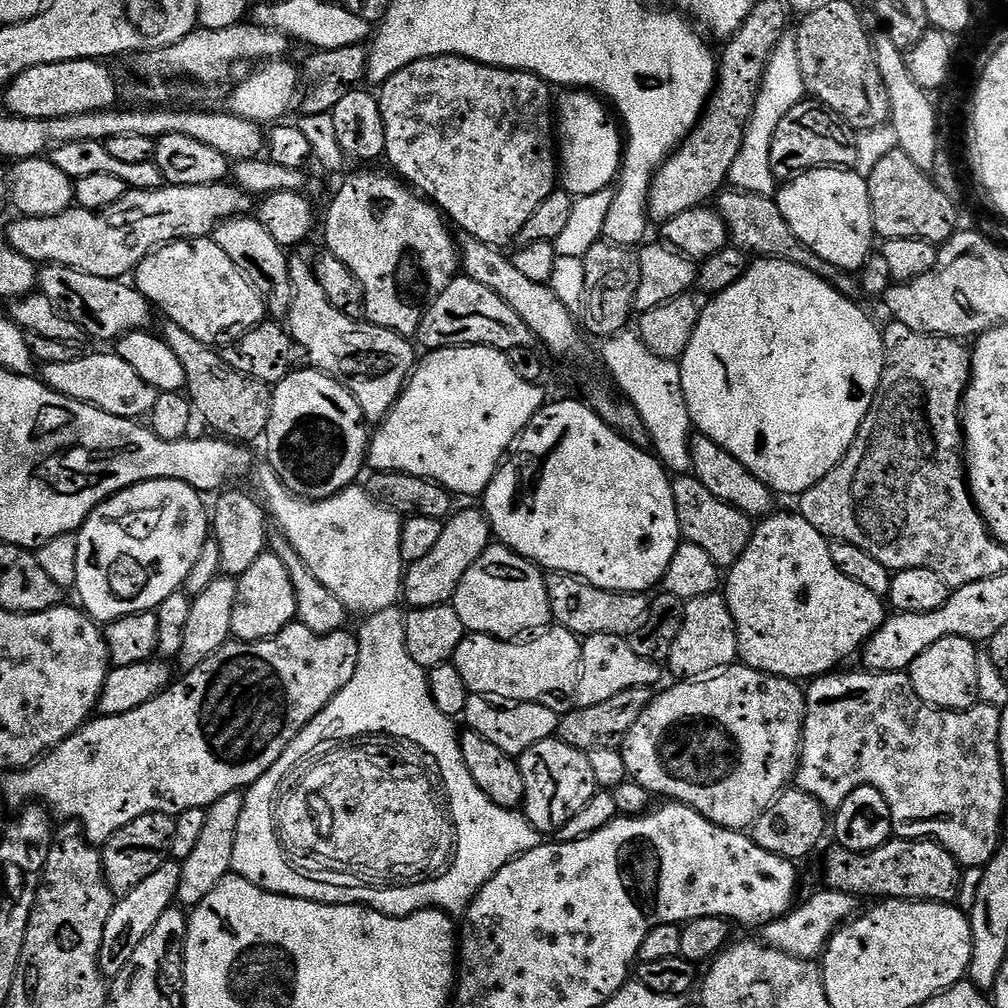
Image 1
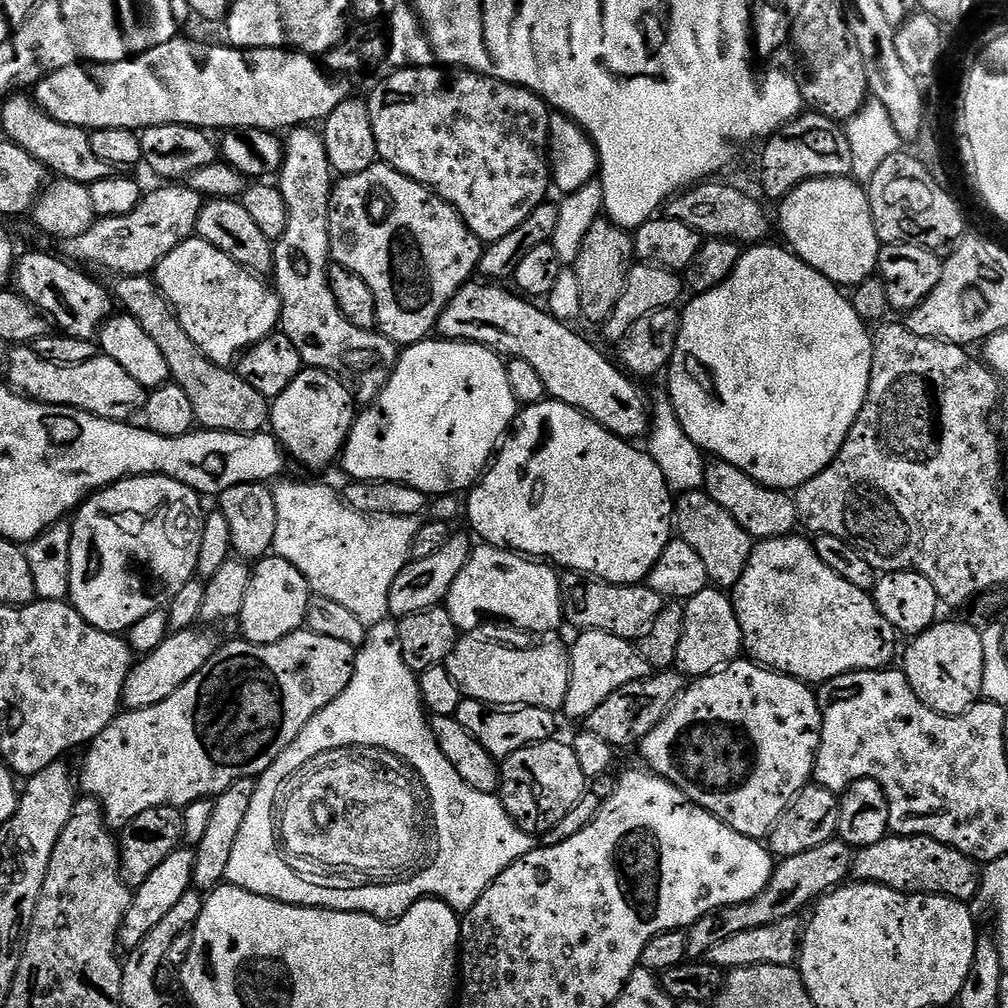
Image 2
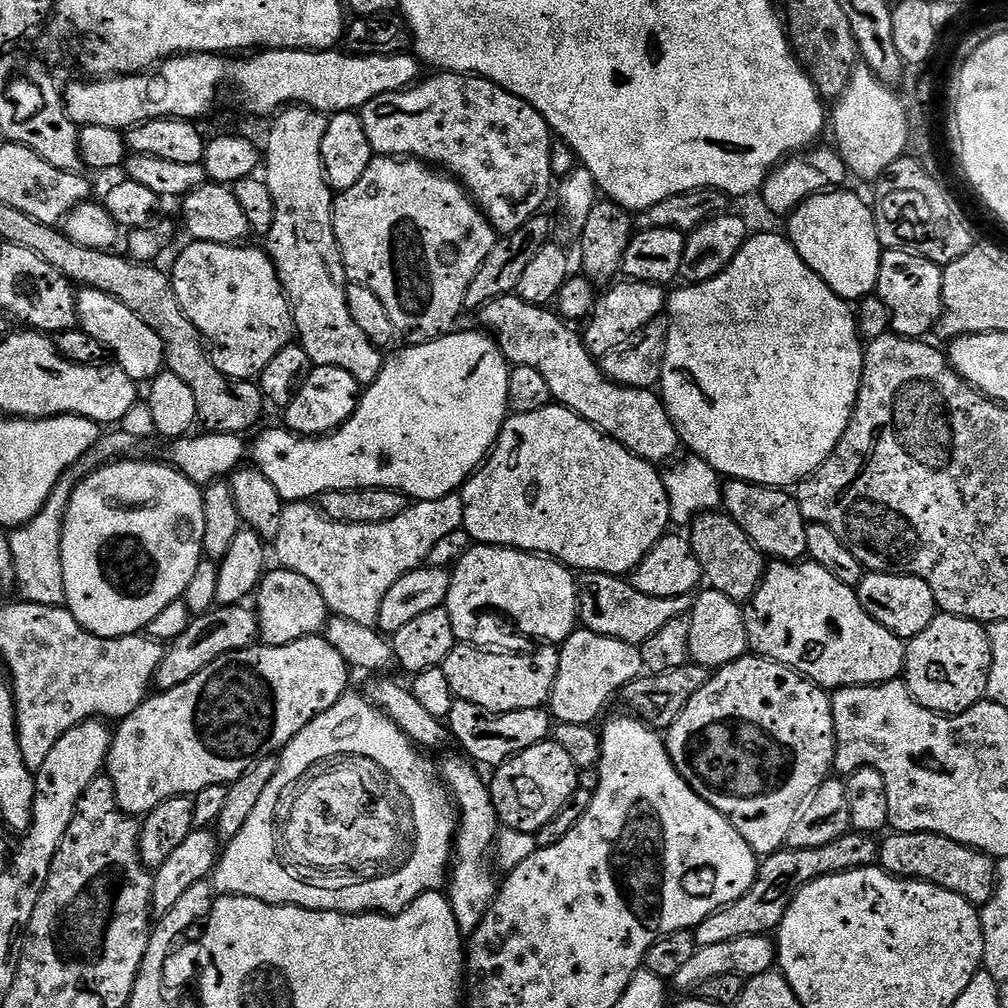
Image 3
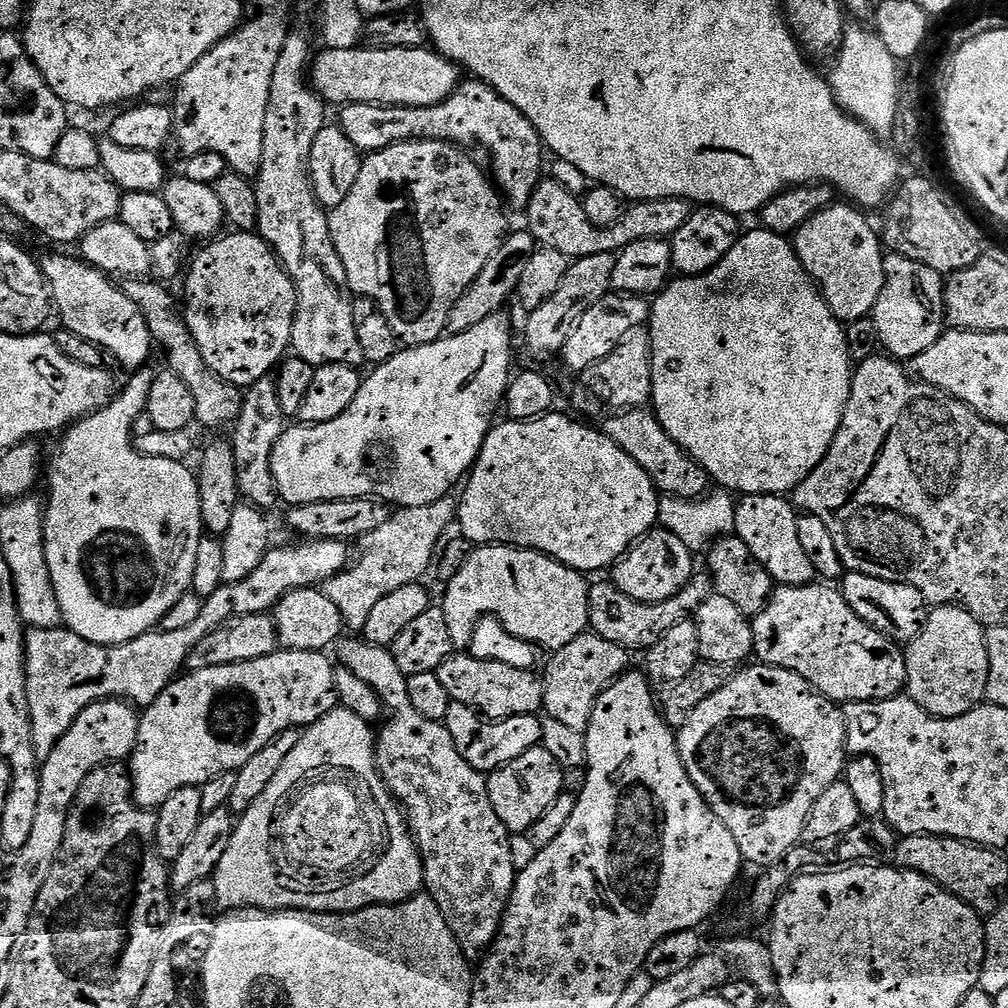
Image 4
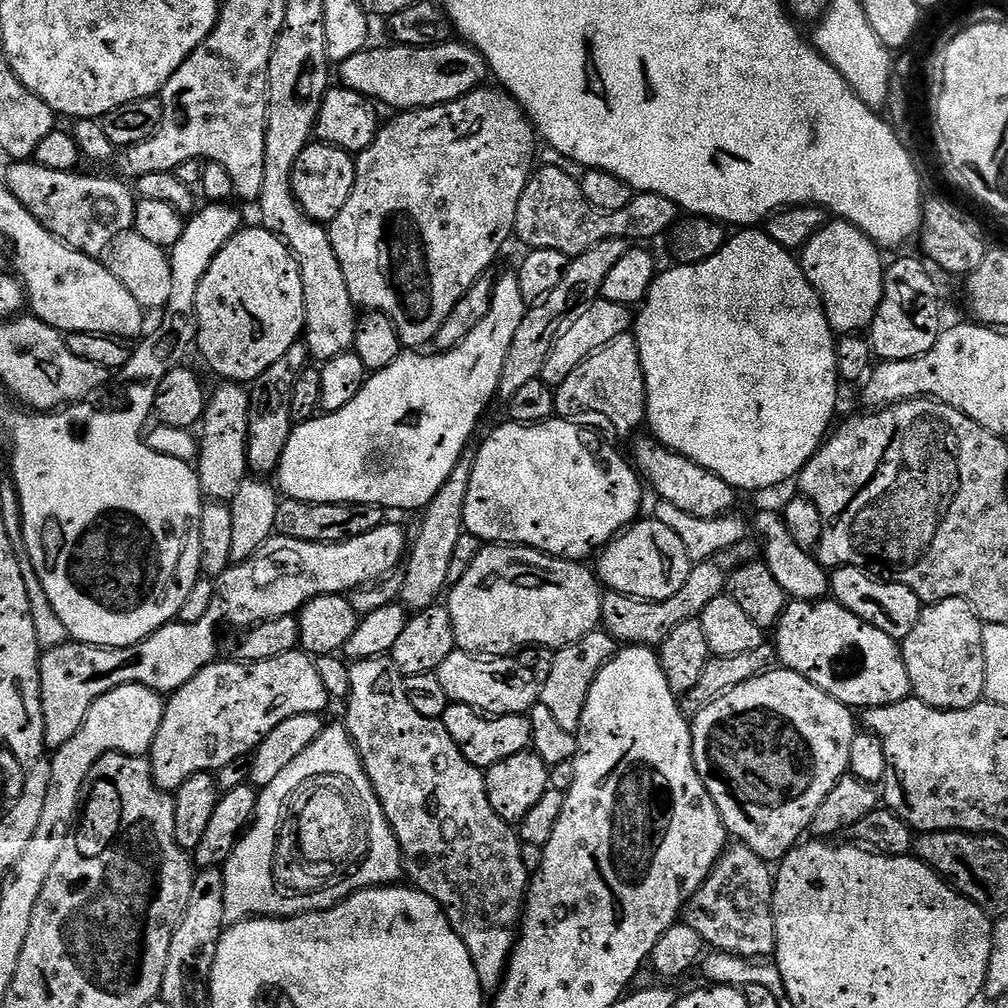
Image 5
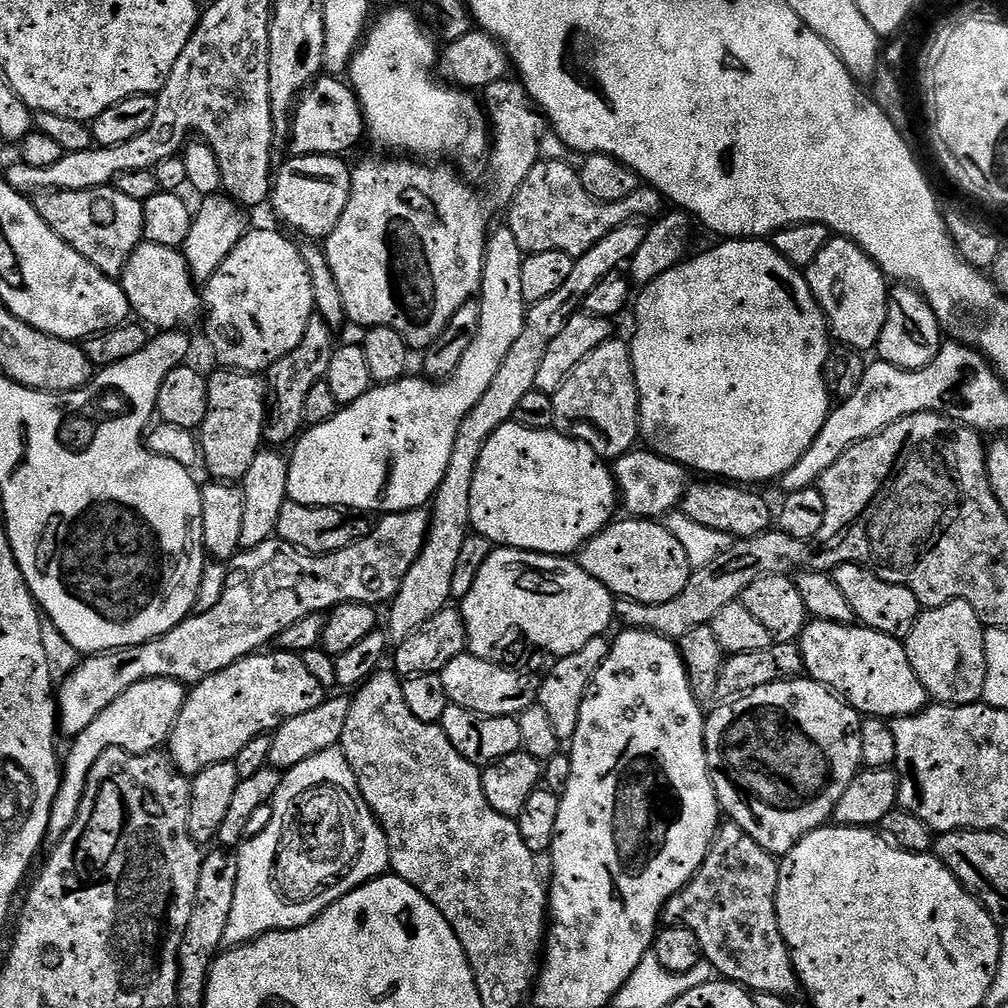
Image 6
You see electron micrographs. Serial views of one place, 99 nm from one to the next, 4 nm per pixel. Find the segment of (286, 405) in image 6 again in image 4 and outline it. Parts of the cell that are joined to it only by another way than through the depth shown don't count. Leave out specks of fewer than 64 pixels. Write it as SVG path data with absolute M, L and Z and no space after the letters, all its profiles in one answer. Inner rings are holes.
M266 375L244 392L244 406L240 419L231 429L230 443L234 454L234 470L238 470L238 490L247 503L256 508L271 510L281 503L280 491L272 469L274 446L282 438L286 427L286 417L278 403L278 386L271 375Z

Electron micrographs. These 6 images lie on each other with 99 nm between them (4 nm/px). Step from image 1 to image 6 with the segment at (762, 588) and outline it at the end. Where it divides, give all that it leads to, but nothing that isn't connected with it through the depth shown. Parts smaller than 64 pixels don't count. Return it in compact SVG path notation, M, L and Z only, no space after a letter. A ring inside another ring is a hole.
M809 619L804 626L804 633L798 641L804 672L819 684L825 684L832 689L840 699L846 701L851 708L856 709L864 718L879 718L893 721L899 716L912 716L920 712L929 703L927 690L918 682L918 674L908 661L908 655L903 643L895 636L887 636L873 628L866 628L859 623L839 624L829 620Z

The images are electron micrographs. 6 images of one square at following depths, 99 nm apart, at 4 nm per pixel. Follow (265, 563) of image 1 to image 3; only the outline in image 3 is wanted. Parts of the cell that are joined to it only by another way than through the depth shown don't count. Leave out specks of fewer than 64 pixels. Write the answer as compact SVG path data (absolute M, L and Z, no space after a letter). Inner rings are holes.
M279 566L273 569L273 572L272 569L265 571L254 593L254 611L260 623L259 639L267 646L286 646L307 636L321 635L330 613L318 586L302 578L302 574L294 574L294 570Z

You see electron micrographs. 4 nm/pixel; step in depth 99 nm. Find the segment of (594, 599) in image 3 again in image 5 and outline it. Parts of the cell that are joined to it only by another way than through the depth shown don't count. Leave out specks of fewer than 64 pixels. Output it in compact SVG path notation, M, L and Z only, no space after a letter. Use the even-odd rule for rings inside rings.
M749 545L730 546L730 550L722 550L709 560L693 563L690 578L686 578L686 586L674 594L669 600L636 600L633 596L605 591L600 598L600 622L603 631L612 635L624 646L659 646L681 622L699 620L702 610L714 602L714 598L725 595L728 579L732 573L745 563Z

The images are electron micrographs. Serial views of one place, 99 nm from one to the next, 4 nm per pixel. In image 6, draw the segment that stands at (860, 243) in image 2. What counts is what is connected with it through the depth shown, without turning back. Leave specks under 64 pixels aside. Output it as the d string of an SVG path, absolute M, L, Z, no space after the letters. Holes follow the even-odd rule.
M836 236L829 239L826 246L822 246L822 254L818 254L818 258L814 258L814 262L806 270L806 275L810 290L820 304L825 320L828 321L831 339L837 345L855 348L861 354L867 353L867 348L868 351L875 349L877 342L880 341L882 326L886 326L890 295L890 280L884 275L883 270L853 240L849 240L847 236Z

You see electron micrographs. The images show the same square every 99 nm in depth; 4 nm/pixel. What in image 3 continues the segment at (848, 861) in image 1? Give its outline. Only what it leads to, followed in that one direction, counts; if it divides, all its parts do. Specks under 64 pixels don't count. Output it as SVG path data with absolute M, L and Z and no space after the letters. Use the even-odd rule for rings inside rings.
M898 832L880 840L879 867L901 880L924 880L942 886L977 906L989 904L996 893L998 864L993 857L933 832Z

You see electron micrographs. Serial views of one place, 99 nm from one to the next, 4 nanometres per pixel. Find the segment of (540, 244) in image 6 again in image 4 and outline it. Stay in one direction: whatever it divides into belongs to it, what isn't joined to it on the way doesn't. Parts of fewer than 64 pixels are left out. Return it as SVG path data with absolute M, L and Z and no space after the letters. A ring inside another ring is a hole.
M551 178L541 179L534 190L526 209L528 215L527 231L536 239L537 245L550 250L562 250L569 261L590 258L590 254L619 253L630 242L642 242L642 238L671 238L690 218L694 209L693 201L682 198L658 198L657 200L638 200L629 203L626 214L610 226L603 228L590 222L581 197L576 196L566 186Z

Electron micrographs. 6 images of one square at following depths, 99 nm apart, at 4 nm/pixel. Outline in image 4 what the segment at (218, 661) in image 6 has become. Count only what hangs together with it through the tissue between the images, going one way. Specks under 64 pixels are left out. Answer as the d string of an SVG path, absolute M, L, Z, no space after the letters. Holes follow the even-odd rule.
M308 540L300 543L304 544L296 544L293 548L279 548L279 546L269 548L266 558L262 558L254 574L242 578L242 582L224 583L221 588L214 590L214 594L204 600L202 614L198 614L198 622L194 622L186 630L170 630L169 632L153 630L125 644L109 646L90 642L71 632L67 626L52 629L29 627L26 632L28 709L32 719L32 745L36 751L37 761L42 762L50 758L50 750L58 746L62 734L66 734L66 730L74 726L78 714L82 714L86 706L90 706L96 700L113 698L123 698L136 706L154 703L158 694L162 694L162 690L166 690L166 686L181 675L194 646L198 646L198 642L202 642L206 634L216 629L217 624L222 623L223 620L229 620L231 616L249 616L259 612L271 613L276 603L293 588L315 588L323 585L324 581L343 572L350 563L349 545L345 541Z

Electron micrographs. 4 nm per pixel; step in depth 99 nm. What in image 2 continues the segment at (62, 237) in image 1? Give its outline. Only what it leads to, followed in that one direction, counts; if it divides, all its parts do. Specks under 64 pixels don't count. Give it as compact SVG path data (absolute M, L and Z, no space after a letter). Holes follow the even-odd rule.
M187 186L160 187L164 188L154 189L149 196L147 193L130 214L99 217L82 234L63 241L63 255L81 265L97 264L116 276L149 275L174 246L193 239L200 211L206 203L205 197Z

